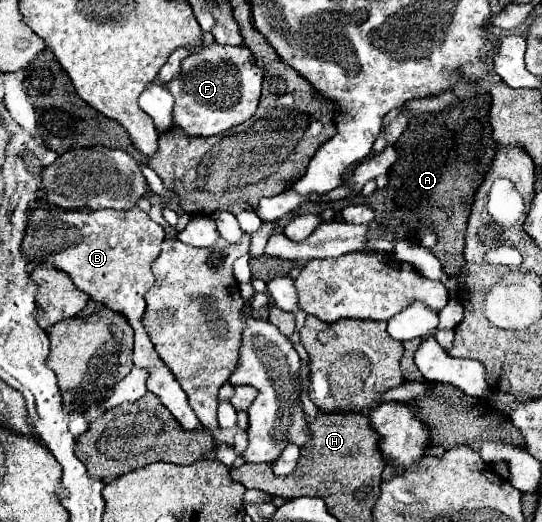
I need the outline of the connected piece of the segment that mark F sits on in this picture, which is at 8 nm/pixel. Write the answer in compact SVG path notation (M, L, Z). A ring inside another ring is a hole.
M210 45L196 47L196 51L182 61L180 77L168 83L174 95L174 125L184 129L186 135L216 135L234 125L244 123L256 113L264 71L252 61L246 47Z

